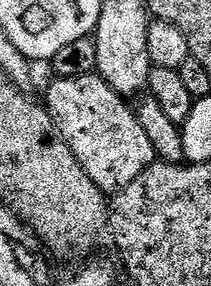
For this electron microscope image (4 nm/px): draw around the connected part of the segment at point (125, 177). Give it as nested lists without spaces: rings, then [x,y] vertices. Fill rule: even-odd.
[[[99,75],[62,77],[53,82],[48,89],[47,111],[60,137],[70,147],[70,151],[74,151],[78,163],[82,163],[86,175],[90,175],[90,179],[94,179],[94,183],[98,183],[106,195],[115,195],[130,187],[130,183],[134,183],[134,179],[138,179],[142,171],[146,171],[157,160],[154,143],[150,143],[146,131],[142,131],[142,123],[138,123],[135,108],[119,93],[115,93]]]

